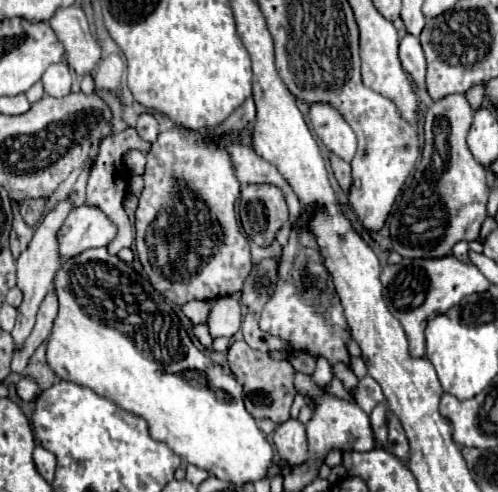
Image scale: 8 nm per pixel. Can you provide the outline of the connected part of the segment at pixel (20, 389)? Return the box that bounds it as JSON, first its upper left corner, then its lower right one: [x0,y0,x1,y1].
[16,376,38,400]

